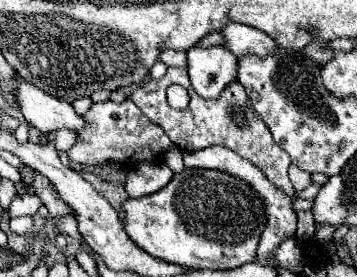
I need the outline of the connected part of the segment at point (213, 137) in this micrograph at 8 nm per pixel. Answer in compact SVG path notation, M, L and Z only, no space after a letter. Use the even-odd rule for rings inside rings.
M168 68L166 76L162 80L148 80L146 84L142 84L138 90L134 90L130 94L130 98L136 102L136 106L144 112L144 116L152 118L152 122L160 124L164 128L164 132L170 136L170 140L180 146L182 150L202 150L214 144L226 146L230 150L234 150L236 154L240 154L242 158L250 160L256 168L260 168L270 182L274 182L278 188L282 188L286 194L294 196L294 188L288 180L288 166L290 166L290 158L288 154L276 146L276 142L270 136L270 130L266 128L266 124L260 120L258 112L252 108L250 98L246 96L242 84L232 82L228 84L228 88L220 94L220 98L216 100L204 100L200 98L188 80L188 74L184 72L184 68ZM170 84L180 84L188 90L190 94L190 104L184 110L174 110L168 100L166 100L166 88Z

